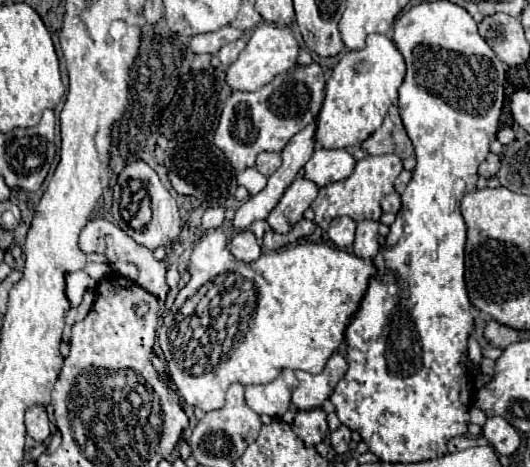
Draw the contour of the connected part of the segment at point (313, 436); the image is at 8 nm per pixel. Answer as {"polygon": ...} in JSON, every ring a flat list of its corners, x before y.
{"polygon":[[321,408,309,412,297,412,291,430,305,446,317,446,329,434,325,412]]}

